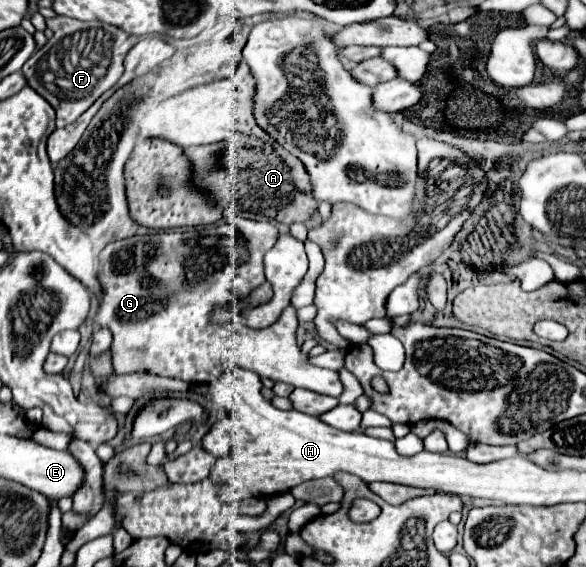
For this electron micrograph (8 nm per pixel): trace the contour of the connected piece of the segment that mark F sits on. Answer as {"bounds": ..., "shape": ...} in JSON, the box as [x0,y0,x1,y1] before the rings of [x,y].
{"bounds":[22,17,138,127],"shape":[[[50,17],[46,19],[46,27],[52,29],[54,35],[44,47],[38,47],[34,55],[30,55],[22,67],[22,75],[26,83],[56,109],[56,127],[66,127],[118,81],[122,75],[122,59],[138,37],[108,23],[84,23],[70,17]]]}

